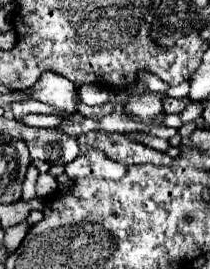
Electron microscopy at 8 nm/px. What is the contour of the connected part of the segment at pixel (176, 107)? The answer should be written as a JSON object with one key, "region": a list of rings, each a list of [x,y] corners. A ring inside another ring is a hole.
{"region":[[[165,97],[163,99],[163,108],[166,114],[177,114],[180,113],[187,105],[192,103],[187,97],[182,99]],[[166,99],[174,99],[170,105],[168,105],[168,111],[166,111]]]}

